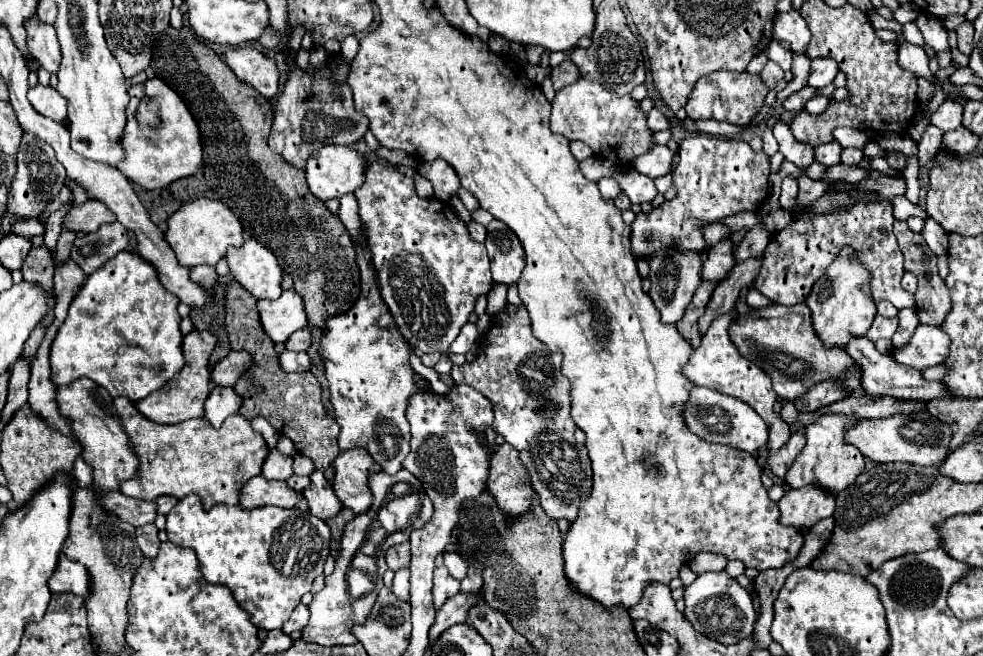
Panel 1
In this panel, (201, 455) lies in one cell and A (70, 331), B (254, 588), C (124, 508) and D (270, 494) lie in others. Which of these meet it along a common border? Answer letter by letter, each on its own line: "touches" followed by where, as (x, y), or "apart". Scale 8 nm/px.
A: touches (125, 396)
B: touches (204, 505)
C: touches (136, 497)
D: touches (244, 485)

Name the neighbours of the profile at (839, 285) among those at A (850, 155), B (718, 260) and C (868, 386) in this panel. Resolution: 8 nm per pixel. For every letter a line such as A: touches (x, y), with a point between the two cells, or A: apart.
A: apart
B: apart
C: touches (853, 337)

